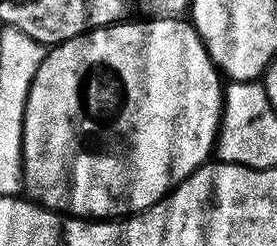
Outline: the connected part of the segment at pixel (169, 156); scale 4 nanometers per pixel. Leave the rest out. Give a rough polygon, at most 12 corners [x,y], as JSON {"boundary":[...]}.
{"boundary":[[191,21],[47,51],[31,201],[154,208],[209,165],[226,86]]}

